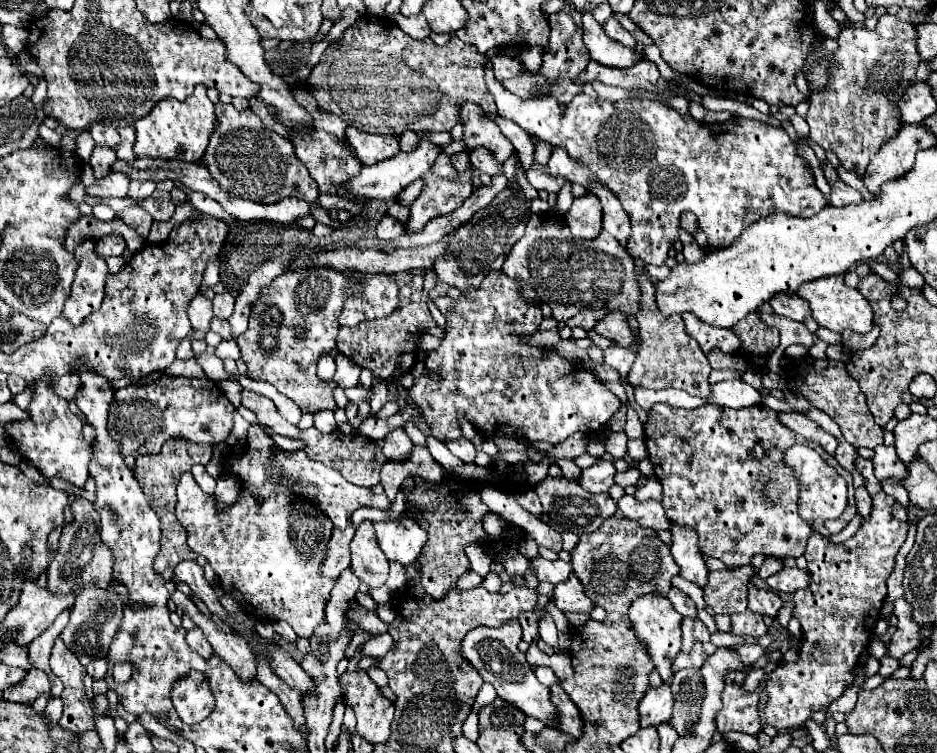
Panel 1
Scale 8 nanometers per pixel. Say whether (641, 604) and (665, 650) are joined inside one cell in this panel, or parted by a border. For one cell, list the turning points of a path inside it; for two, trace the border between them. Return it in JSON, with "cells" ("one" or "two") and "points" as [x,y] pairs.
{"cells":"one","points":[[667,628]]}

